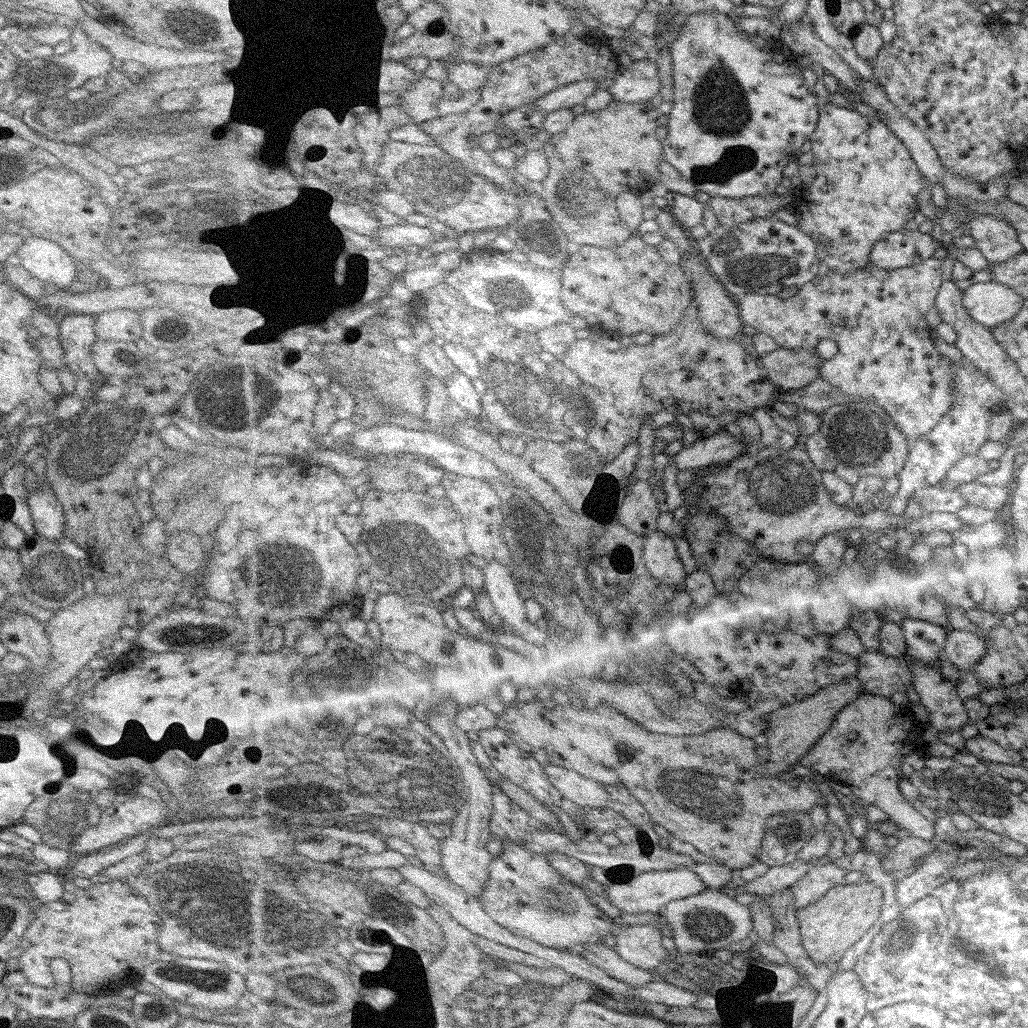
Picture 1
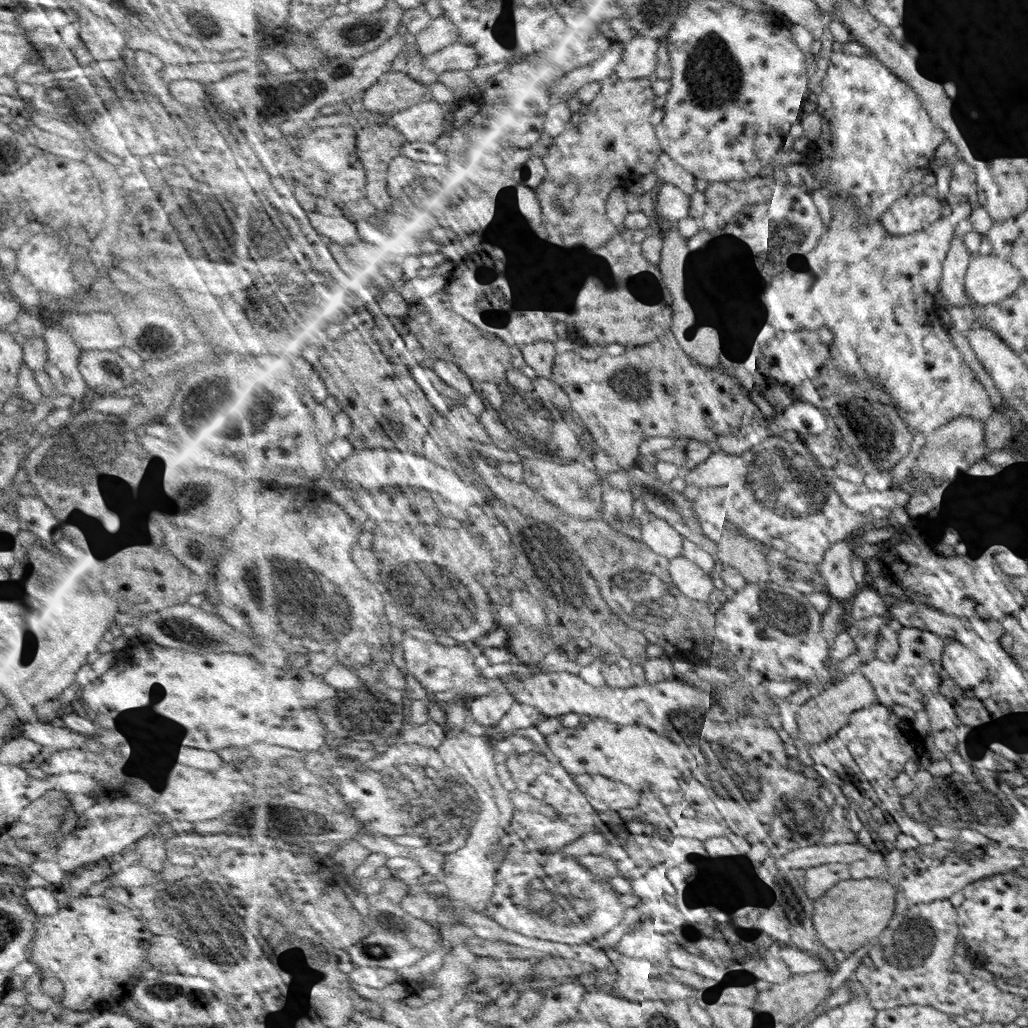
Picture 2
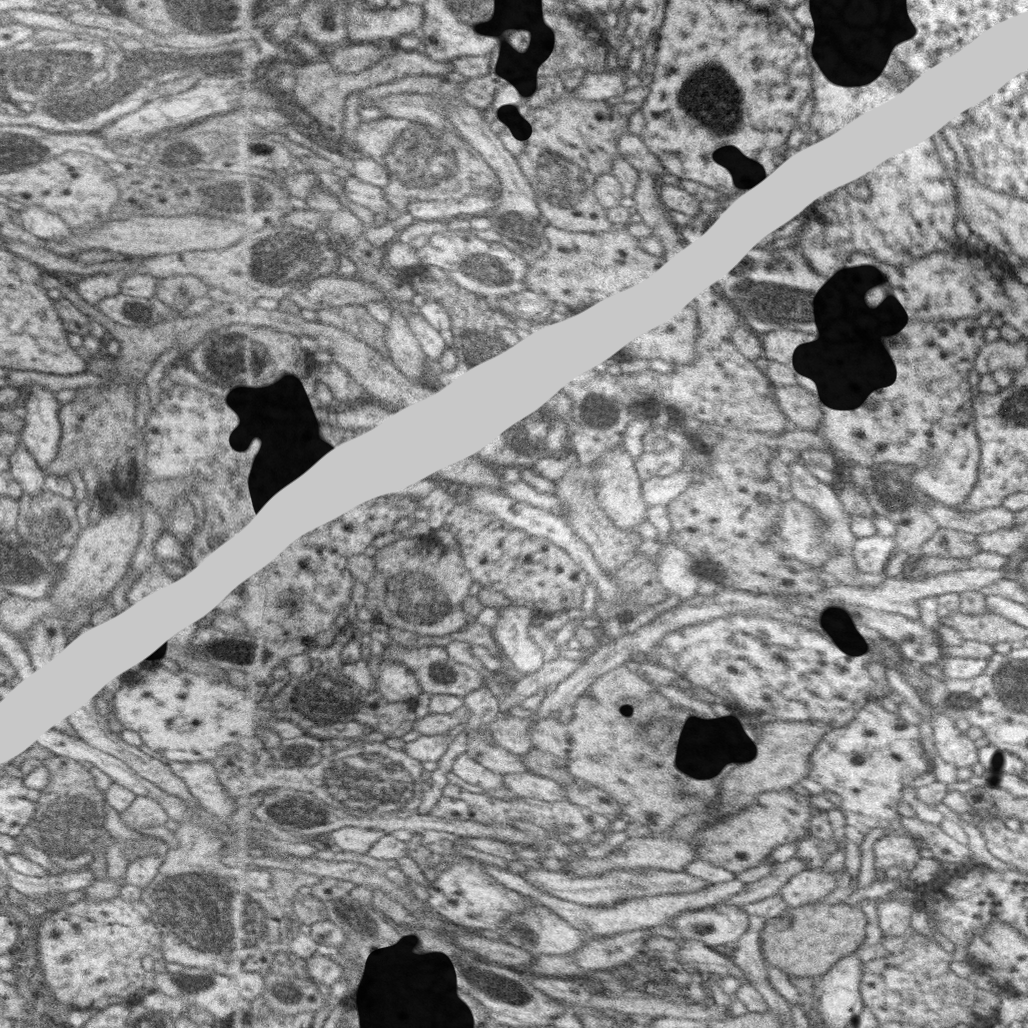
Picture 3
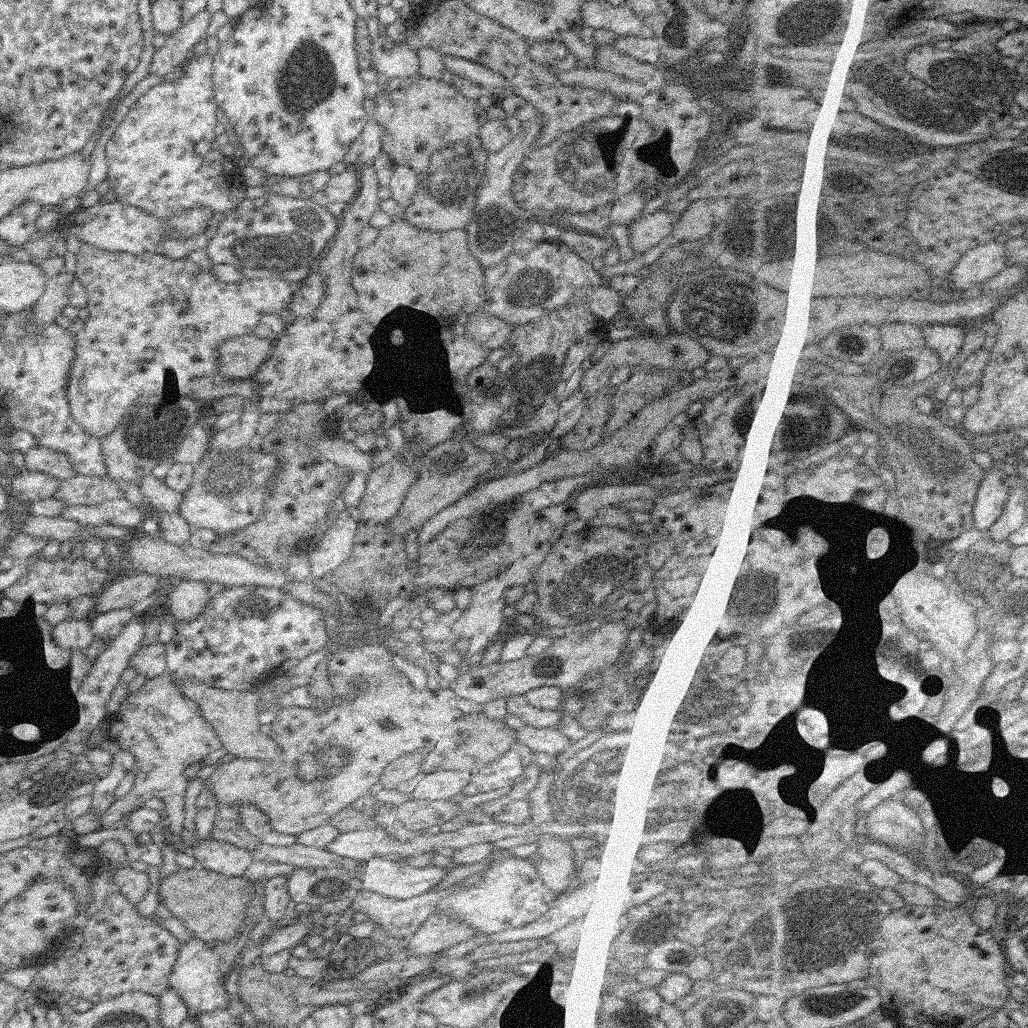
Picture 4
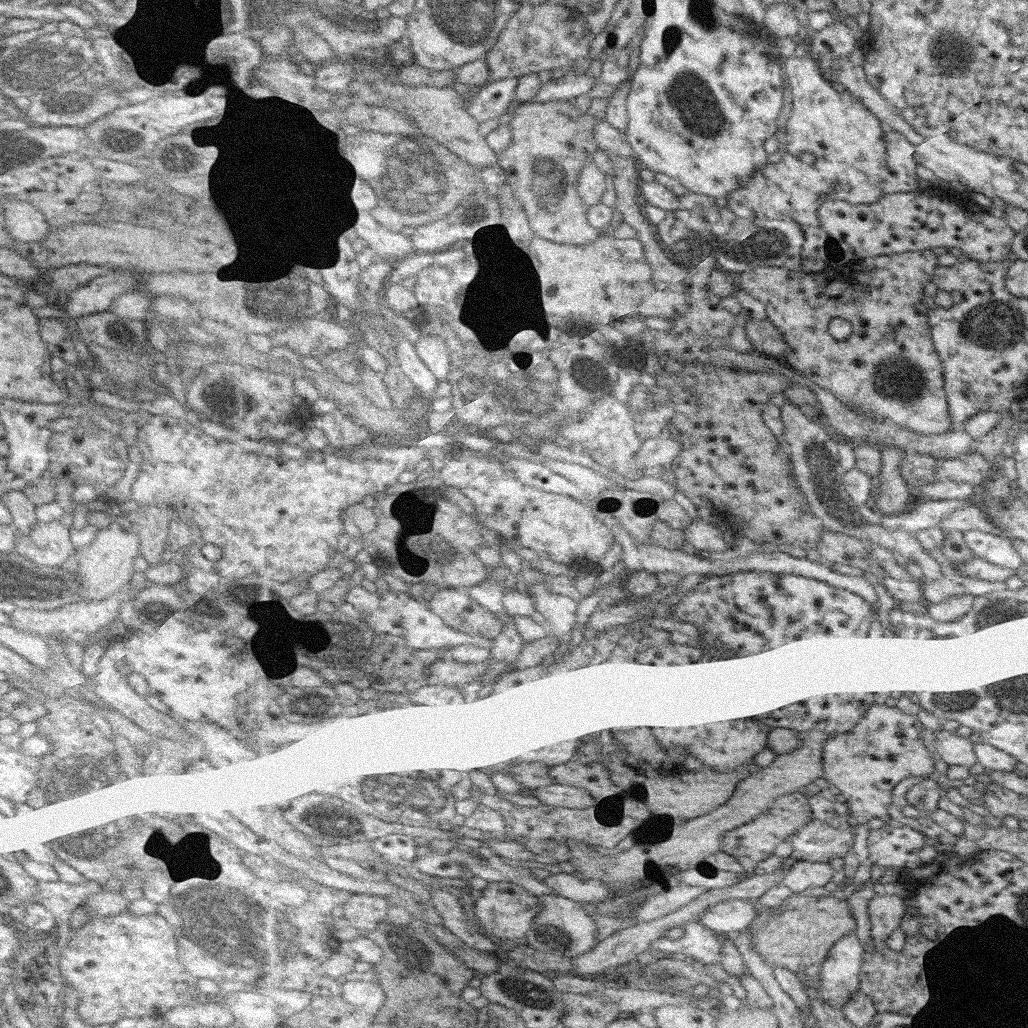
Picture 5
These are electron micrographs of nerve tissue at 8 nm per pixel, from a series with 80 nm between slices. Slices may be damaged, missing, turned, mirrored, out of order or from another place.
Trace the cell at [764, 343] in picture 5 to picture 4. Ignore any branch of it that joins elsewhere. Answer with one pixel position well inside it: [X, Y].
[237, 358]

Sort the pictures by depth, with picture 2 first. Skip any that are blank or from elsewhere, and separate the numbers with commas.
2, 1, 4, 3, 5

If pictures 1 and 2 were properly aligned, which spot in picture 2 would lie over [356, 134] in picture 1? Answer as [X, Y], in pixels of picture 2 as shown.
[358, 152]

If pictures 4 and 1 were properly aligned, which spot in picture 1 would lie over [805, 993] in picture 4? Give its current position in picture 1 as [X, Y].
[227, 968]

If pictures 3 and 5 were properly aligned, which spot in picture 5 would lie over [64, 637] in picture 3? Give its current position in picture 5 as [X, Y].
[71, 646]

